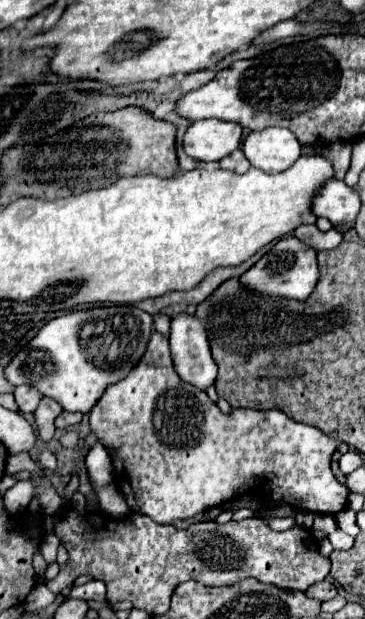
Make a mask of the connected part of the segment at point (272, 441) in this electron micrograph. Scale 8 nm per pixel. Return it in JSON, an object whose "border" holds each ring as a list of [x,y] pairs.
{"border":[[[152,333],[152,339],[148,343],[148,349],[140,361],[140,365],[136,367],[136,371],[132,371],[128,377],[124,377],[122,381],[110,385],[102,399],[94,405],[94,409],[90,411],[90,429],[92,433],[98,437],[98,441],[106,447],[110,459],[112,459],[112,479],[114,479],[114,485],[118,487],[118,491],[124,495],[128,507],[134,511],[134,513],[144,513],[148,517],[152,517],[156,523],[170,523],[172,519],[190,519],[194,515],[200,515],[204,513],[206,509],[210,507],[216,507],[216,505],[222,505],[226,501],[230,501],[232,497],[236,495],[242,495],[242,493],[248,493],[248,491],[264,491],[268,501],[274,503],[274,505],[292,505],[296,509],[302,509],[302,511],[310,511],[310,513],[326,513],[326,515],[336,515],[338,511],[342,511],[346,505],[348,505],[348,489],[338,483],[338,479],[334,477],[332,473],[332,453],[338,449],[338,445],[342,441],[338,439],[332,439],[328,437],[326,433],[322,433],[320,429],[316,427],[308,427],[308,425],[302,425],[302,423],[296,423],[292,421],[286,413],[278,411],[278,409],[268,409],[268,411],[254,411],[254,409],[232,409],[232,413],[222,413],[218,409],[218,405],[214,401],[210,401],[210,397],[206,395],[206,391],[200,391],[192,385],[186,385],[178,373],[174,371],[174,365],[172,365],[172,359],[170,359],[170,349],[168,349],[168,339],[162,337],[160,333]]]}

